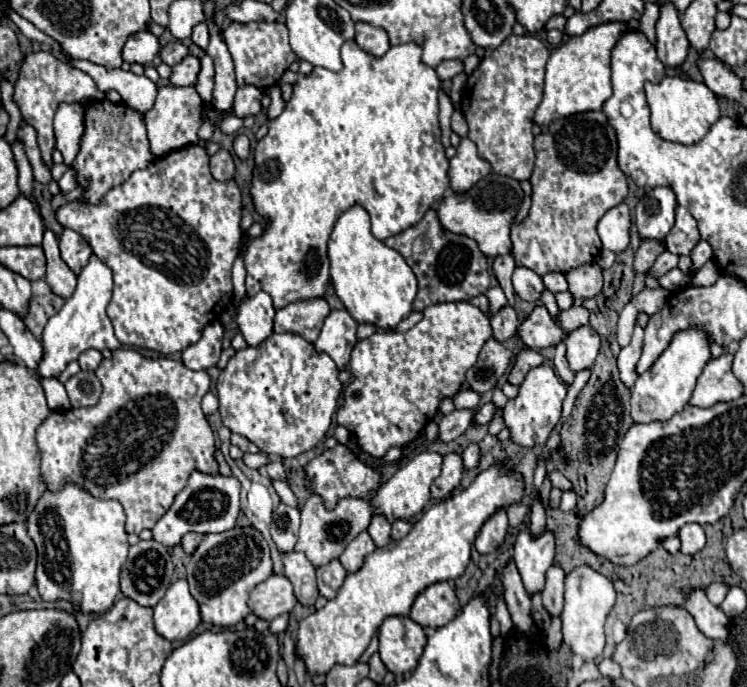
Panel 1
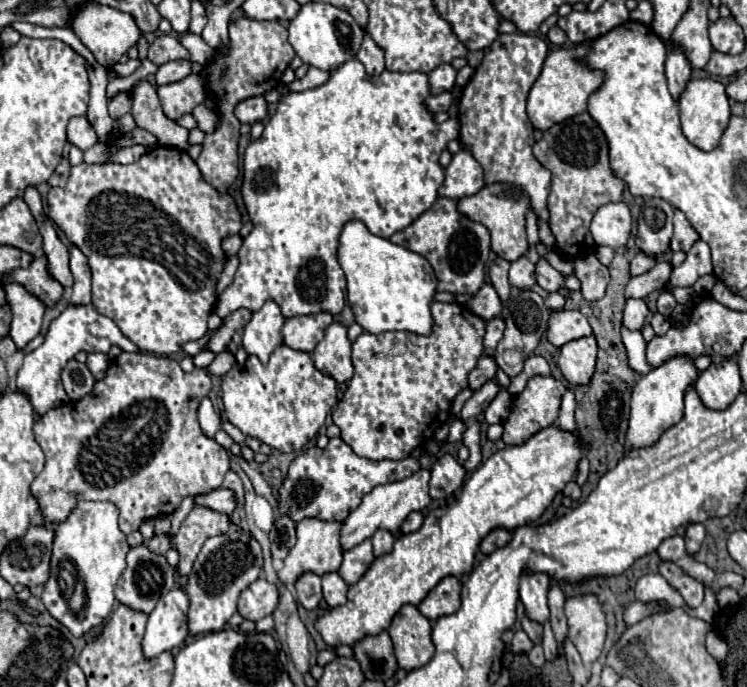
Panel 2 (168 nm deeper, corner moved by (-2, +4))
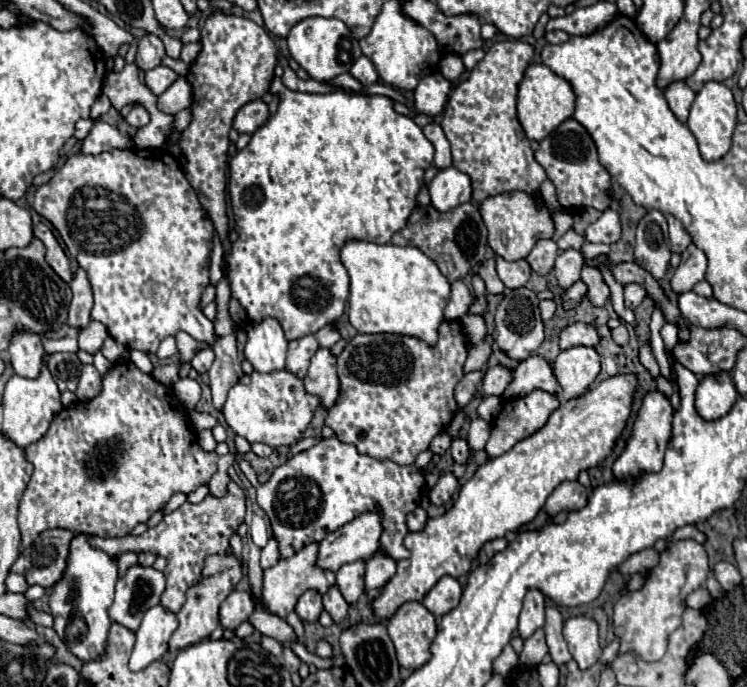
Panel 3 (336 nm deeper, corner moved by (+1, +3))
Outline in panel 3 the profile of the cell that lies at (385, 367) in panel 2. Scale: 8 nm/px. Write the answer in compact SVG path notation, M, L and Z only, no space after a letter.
M460 319L442 321L438 329L436 345L428 345L422 339L408 335L356 335L344 351L338 355L338 377L340 397L328 409L326 425L334 429L342 443L350 443L358 453L366 453L378 459L390 459L398 465L414 463L420 451L426 451L432 437L446 431L454 413L458 411L454 399L454 387L464 377L464 361L468 357L468 339Z

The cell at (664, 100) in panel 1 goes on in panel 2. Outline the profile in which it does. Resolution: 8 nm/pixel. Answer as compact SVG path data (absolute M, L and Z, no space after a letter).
M713 78L691 80L685 88L685 92L681 94L679 114L681 114L683 134L689 138L691 144L695 144L697 148L701 148L705 152L717 148L719 140L729 124L729 118L731 118L731 106L729 106L729 98L725 94L725 86Z

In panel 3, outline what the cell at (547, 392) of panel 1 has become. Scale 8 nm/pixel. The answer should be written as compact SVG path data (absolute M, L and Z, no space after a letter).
M534 389L526 397L510 401L506 405L506 411L502 411L492 425L492 435L486 445L488 455L500 457L518 441L538 431L548 421L550 413L558 409L558 405L560 401L554 393L546 393L540 389Z

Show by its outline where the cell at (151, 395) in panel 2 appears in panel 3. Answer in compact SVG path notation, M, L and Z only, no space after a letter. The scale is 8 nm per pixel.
M122 361L116 363L102 379L102 391L98 397L90 399L90 401L80 401L74 407L64 407L54 421L50 423L48 433L34 441L34 445L28 445L26 449L26 457L28 461L34 465L34 473L32 479L24 491L24 497L20 501L20 513L18 513L18 523L20 523L20 531L22 531L22 543L30 545L42 531L46 529L68 529L72 533L94 533L98 537L124 537L128 535L138 523L146 523L158 509L166 507L168 499L174 493L192 493L196 491L200 485L206 485L210 481L210 477L216 473L216 463L218 463L218 455L212 451L204 451L198 441L196 441L196 433L192 431L190 423L188 423L188 409L176 399L176 395L172 393L170 387L162 385L160 381L156 381L152 375L142 373L132 361Z

